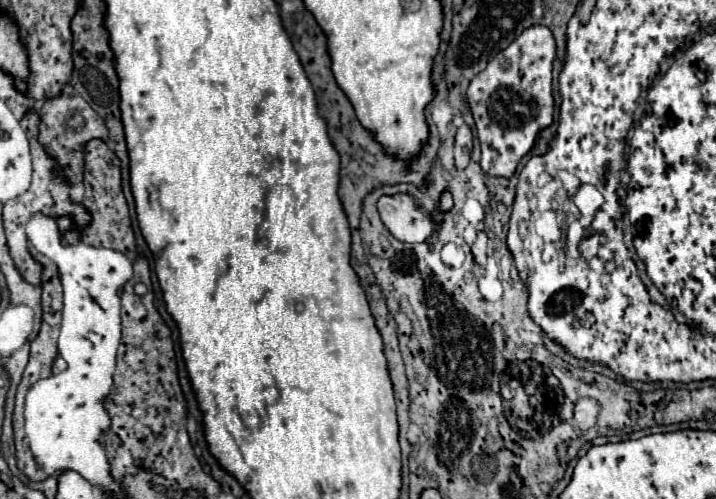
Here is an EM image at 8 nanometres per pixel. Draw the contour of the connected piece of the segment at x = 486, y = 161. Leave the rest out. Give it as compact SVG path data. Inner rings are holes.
M545 25L525 29L507 49L495 55L467 89L469 107L481 143L481 167L491 177L513 177L519 161L533 149L541 131L553 125L553 61L557 43Z

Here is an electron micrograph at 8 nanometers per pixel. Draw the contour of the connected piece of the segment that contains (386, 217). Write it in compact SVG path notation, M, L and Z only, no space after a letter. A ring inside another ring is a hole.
M409 195L381 197L377 207L385 227L403 243L423 243L435 233L433 223L415 207Z

